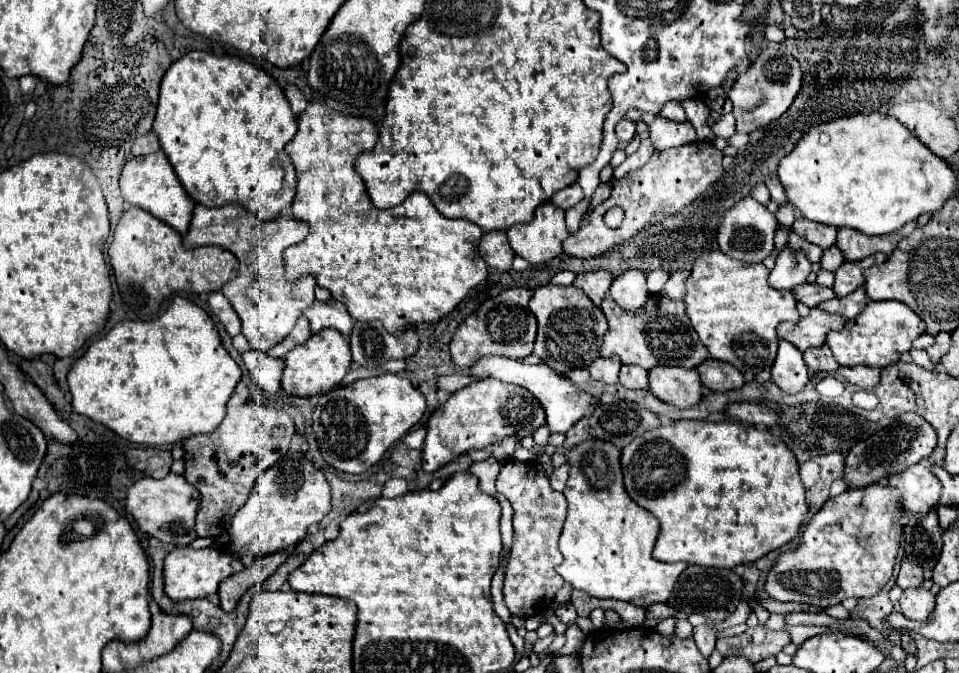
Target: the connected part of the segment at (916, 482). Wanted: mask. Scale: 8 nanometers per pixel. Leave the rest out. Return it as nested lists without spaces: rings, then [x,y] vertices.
[[[914,464],[900,474],[892,474],[888,484],[900,492],[902,508],[912,514],[928,514],[928,510],[938,504],[942,490],[940,480],[922,464]]]

